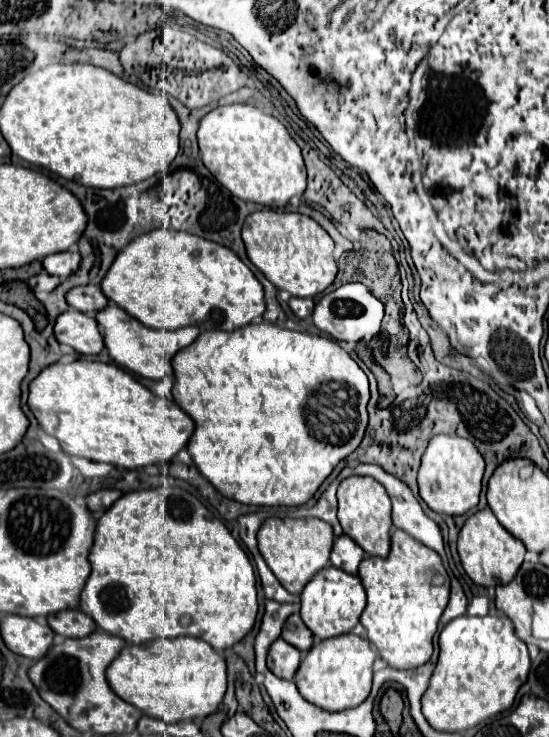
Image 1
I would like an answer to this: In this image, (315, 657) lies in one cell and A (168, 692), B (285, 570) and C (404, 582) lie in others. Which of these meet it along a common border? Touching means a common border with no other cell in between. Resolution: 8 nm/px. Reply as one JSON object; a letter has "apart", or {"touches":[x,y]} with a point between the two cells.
{"A":"apart","B":"apart","C":{"touches":[370,644]}}

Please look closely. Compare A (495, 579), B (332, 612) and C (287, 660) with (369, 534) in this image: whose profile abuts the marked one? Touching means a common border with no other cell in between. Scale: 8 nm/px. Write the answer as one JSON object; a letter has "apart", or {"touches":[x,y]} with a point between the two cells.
{"A":"apart","B":"apart","C":"apart"}

